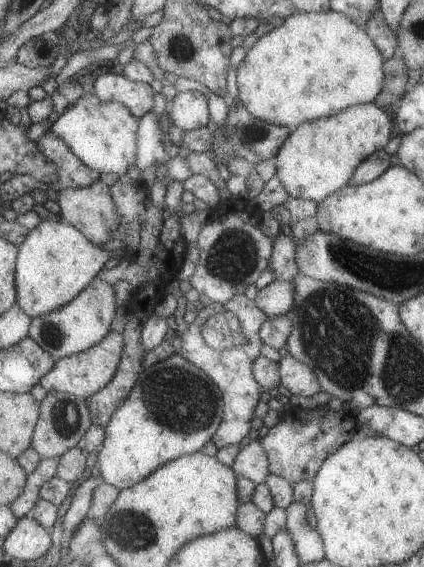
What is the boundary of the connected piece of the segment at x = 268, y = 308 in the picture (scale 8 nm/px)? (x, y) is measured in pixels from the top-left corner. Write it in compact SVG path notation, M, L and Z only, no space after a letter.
M272 281L258 290L255 302L268 317L286 315L293 310L295 286L292 281Z

